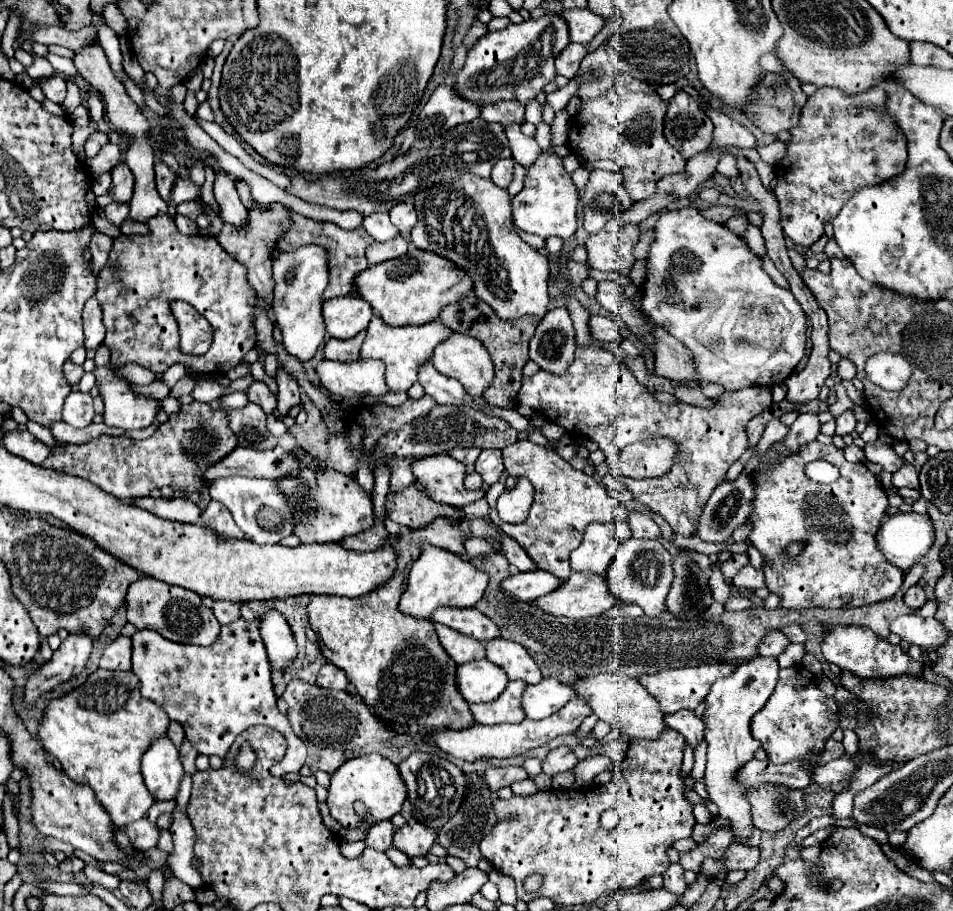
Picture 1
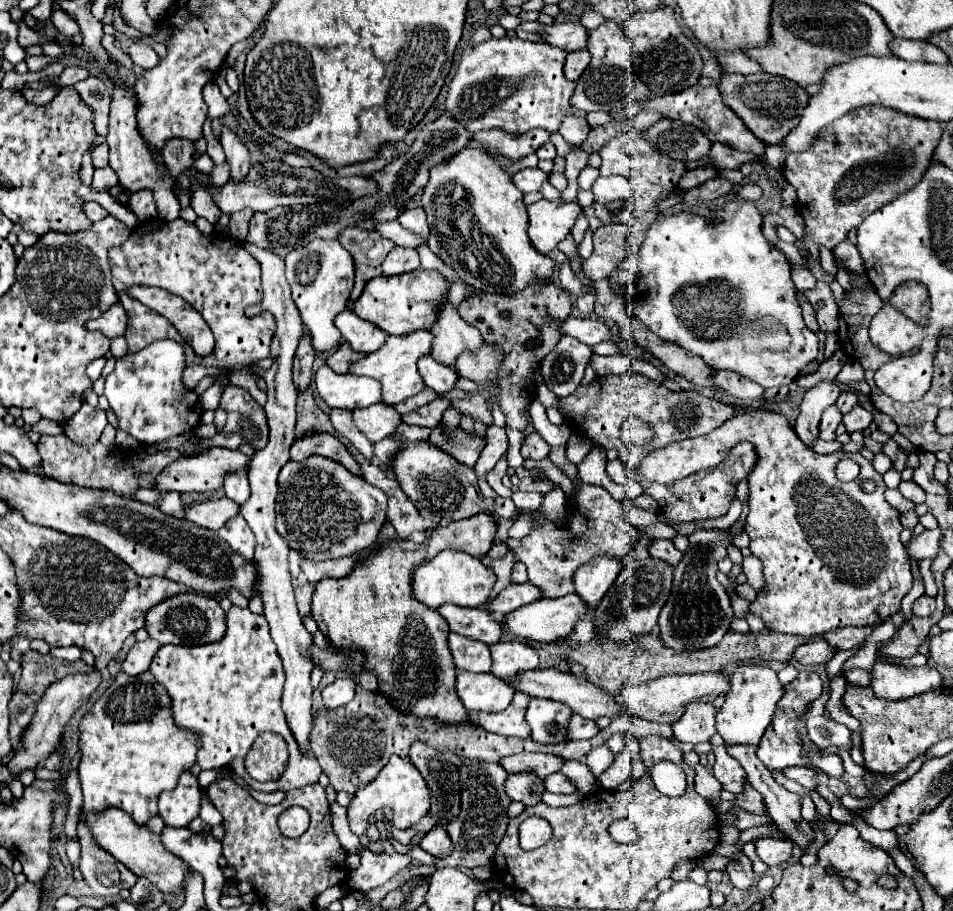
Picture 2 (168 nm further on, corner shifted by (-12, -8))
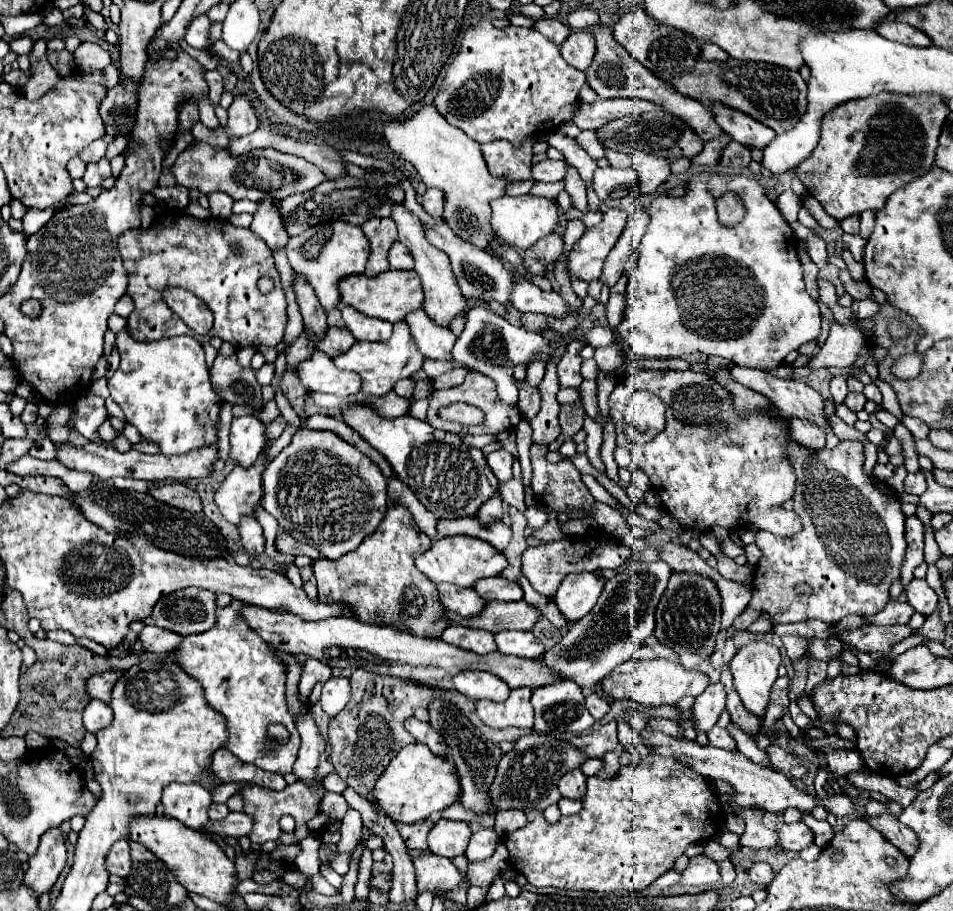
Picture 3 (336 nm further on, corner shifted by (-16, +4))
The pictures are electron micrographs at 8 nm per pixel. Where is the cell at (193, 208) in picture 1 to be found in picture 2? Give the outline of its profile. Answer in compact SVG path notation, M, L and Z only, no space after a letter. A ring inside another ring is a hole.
M200 188L192 194L192 208L198 216L206 218L210 224L216 224L220 220L220 214L222 214L206 188Z

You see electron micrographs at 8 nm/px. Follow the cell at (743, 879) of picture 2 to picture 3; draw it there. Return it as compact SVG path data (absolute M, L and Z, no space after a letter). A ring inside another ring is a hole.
M756 862L756 864L752 864L748 874L750 874L752 882L762 884L762 886L770 886L770 882L774 880L774 872L772 872L768 862Z

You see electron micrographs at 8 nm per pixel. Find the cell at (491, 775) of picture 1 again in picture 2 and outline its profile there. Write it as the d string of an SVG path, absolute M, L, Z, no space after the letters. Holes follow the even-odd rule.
M515 754L510 758L504 758L500 762L500 766L508 772L508 774L516 774L516 772L534 772L540 778L546 778L548 774L560 770L562 766L562 758L556 758L552 754Z

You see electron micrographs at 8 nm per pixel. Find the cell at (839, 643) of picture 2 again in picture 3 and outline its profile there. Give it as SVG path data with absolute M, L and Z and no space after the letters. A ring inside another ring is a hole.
M890 600L882 612L878 612L876 616L868 616L866 620L870 624L908 624L912 614L914 610L906 602Z

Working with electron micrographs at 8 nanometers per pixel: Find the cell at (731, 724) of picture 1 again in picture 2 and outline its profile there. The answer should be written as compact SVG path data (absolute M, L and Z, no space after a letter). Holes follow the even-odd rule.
M746 664L738 666L736 672L730 676L730 690L722 708L716 714L716 730L724 738L726 744L752 744L758 746L762 734L772 722L776 712L776 704L784 696L784 688L772 668Z

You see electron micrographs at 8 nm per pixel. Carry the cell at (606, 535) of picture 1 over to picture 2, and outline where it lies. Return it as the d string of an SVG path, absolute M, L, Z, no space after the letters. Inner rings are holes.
M596 554L590 562L586 562L584 566L580 566L576 570L576 574L574 574L576 594L590 608L596 608L596 604L602 600L602 596L614 584L614 580L622 568L624 568L624 558Z

